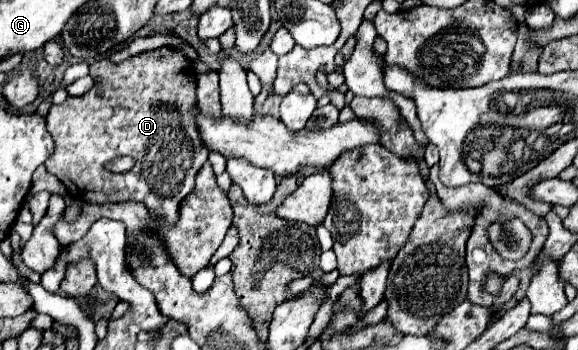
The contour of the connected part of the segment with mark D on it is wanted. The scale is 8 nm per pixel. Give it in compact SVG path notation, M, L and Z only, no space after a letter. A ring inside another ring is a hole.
M158 48L158 50L150 50L150 52L142 52L138 56L132 56L120 64L112 64L108 60L96 60L90 64L90 76L94 78L94 88L90 92L86 92L84 96L68 96L66 102L62 102L60 106L52 106L48 116L46 116L46 122L48 122L48 132L52 134L54 138L54 152L52 156L44 162L46 170L50 174L54 174L68 190L70 198L74 200L80 200L80 202L126 202L126 200L136 200L136 202L144 202L156 216L168 220L168 222L176 222L176 216L178 216L178 206L180 202L192 192L194 188L194 176L198 174L198 170L202 168L202 164L208 160L208 150L206 146L202 144L200 140L200 132L198 132L198 126L196 126L196 120L194 120L194 114L198 110L198 100L196 100L196 72L194 72L194 64L180 56L180 60L172 60L172 48ZM118 156L130 156L134 158L134 168L130 172L124 172L124 174L116 174L116 172L110 172L106 168L108 162L116 160Z

